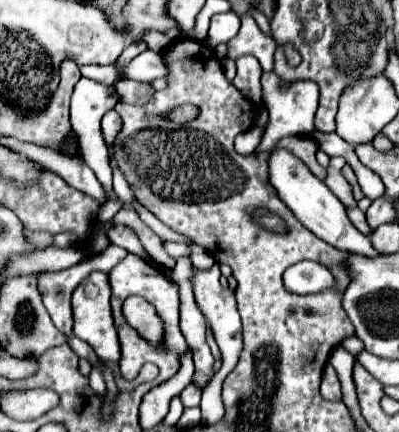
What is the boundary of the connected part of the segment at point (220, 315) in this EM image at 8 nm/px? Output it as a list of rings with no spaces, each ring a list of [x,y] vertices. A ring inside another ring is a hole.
[[[215,264],[211,270],[207,272],[201,272],[195,268],[195,274],[193,274],[193,286],[195,286],[195,300],[197,300],[197,306],[201,308],[201,312],[205,314],[207,322],[209,322],[209,328],[215,336],[215,342],[223,354],[223,366],[221,370],[215,374],[215,376],[221,376],[225,378],[235,366],[237,366],[237,360],[241,356],[241,350],[243,350],[243,334],[241,334],[241,318],[239,318],[239,312],[237,312],[237,302],[235,302],[235,293],[229,288],[224,288],[220,284],[221,270],[219,270],[219,264]]]

